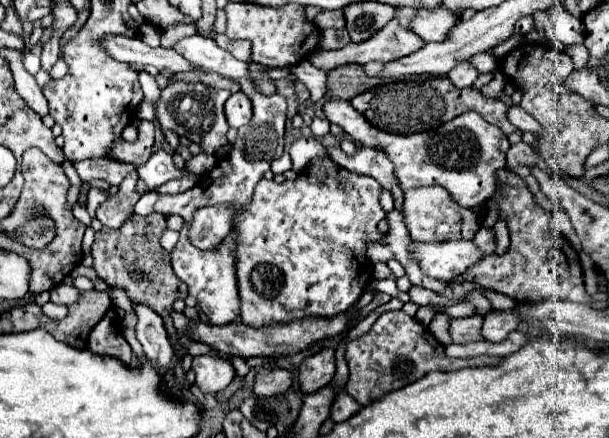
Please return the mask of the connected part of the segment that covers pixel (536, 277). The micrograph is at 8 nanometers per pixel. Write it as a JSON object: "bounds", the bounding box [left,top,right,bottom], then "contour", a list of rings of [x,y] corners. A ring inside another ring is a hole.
{"bounds":[472,170,590,302],"contour":[[[498,170],[498,182],[508,186],[508,196],[498,202],[498,208],[500,218],[508,222],[510,248],[506,254],[486,256],[478,266],[474,266],[472,282],[492,288],[500,294],[510,294],[518,302],[538,302],[552,296],[568,302],[590,302],[590,296],[584,290],[584,278],[576,250],[550,230],[550,214],[534,204],[526,182],[506,170]]]}

